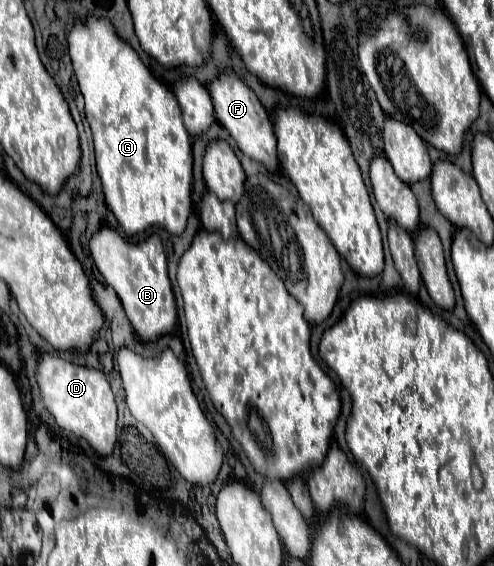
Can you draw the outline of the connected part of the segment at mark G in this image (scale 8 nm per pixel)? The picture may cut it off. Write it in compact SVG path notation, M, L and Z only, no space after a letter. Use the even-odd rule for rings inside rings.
M89 17L85 23L73 25L67 33L67 41L77 83L85 97L85 115L93 131L97 173L103 183L107 207L113 211L127 237L133 237L151 225L159 225L171 235L181 235L193 209L193 153L192 139L183 127L173 91L151 75L135 49L119 39L113 27L103 19Z

